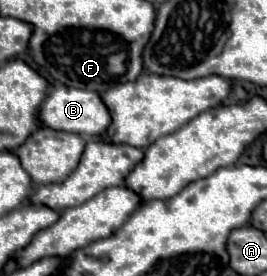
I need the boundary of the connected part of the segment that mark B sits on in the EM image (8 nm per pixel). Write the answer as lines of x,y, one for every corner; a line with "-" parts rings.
60,85
60,87
54,87
44,99
44,103
40,105
38,121
56,131
68,131
68,133
76,133
82,137
96,137
108,129
110,113
98,93
84,91
84,89
70,89
70,87

